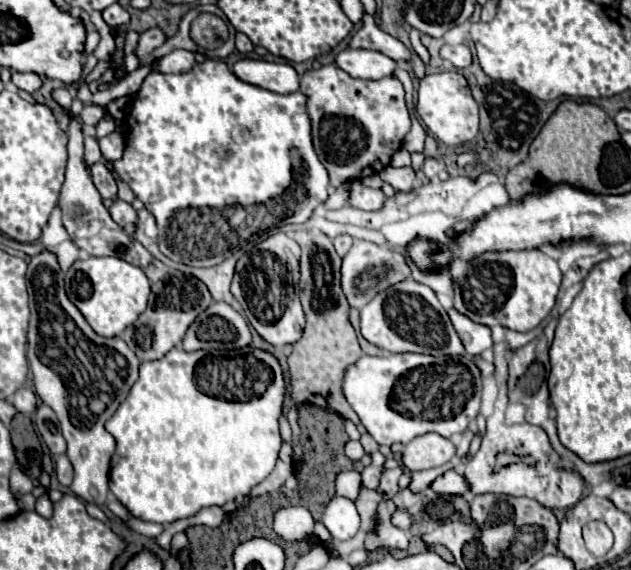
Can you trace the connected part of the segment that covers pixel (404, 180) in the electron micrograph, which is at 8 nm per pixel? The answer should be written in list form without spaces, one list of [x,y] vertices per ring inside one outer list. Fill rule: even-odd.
[[[386,166],[384,170],[380,170],[380,178],[384,182],[392,184],[396,192],[410,192],[414,188],[414,182],[416,182],[416,174],[412,168]]]

